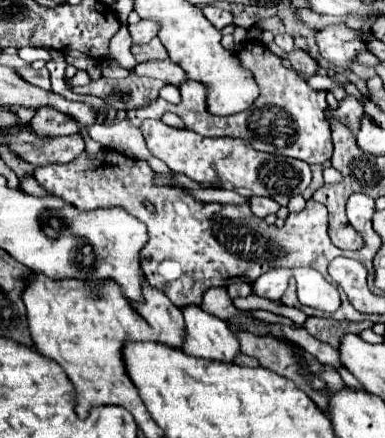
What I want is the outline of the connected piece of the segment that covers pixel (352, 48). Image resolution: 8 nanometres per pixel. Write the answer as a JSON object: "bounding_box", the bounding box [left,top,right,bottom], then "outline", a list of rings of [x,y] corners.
{"bounding_box":[317,24,367,70],"outline":[[[335,24],[321,30],[317,34],[317,46],[321,56],[341,70],[349,70],[353,58],[361,50],[367,50],[361,42],[361,32],[349,30],[345,24]]]}

